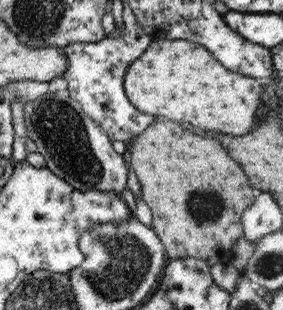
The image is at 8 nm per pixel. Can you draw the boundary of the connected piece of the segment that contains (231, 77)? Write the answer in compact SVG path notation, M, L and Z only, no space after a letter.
M153 39L149 48L132 62L124 74L124 91L128 100L140 111L155 117L178 122L194 122L202 130L218 130L224 134L240 136L252 130L256 124L256 112L261 104L265 84L259 79L228 70L198 43L186 40Z

